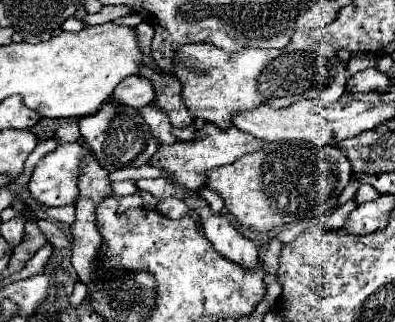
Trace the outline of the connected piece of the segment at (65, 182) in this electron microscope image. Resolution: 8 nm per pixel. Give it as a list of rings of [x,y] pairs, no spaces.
[[[72,142],[72,144],[58,144],[56,150],[48,152],[34,168],[30,182],[28,182],[28,190],[30,194],[40,200],[46,206],[68,206],[68,204],[76,204],[78,200],[78,176],[80,176],[80,164],[82,160],[92,154],[92,150],[80,142]]]

